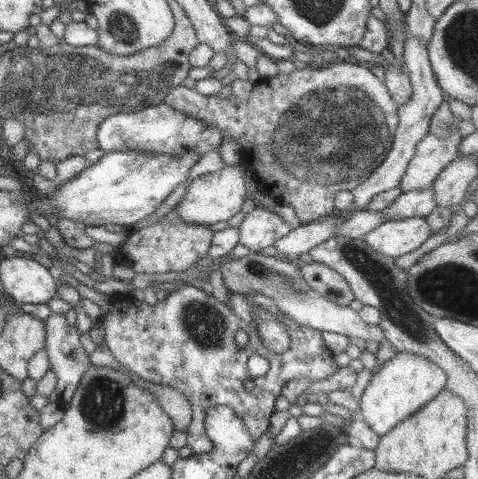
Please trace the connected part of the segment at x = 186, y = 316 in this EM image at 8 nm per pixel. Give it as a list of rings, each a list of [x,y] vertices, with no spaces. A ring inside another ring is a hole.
[[[179,286],[171,291],[167,291],[165,298],[154,305],[147,305],[143,301],[137,301],[132,295],[113,295],[111,299],[111,311],[100,317],[103,324],[103,345],[113,355],[115,363],[119,367],[125,367],[133,375],[141,377],[145,381],[153,382],[157,385],[171,387],[181,392],[191,406],[191,419],[187,427],[183,429],[187,444],[194,454],[205,454],[212,451],[213,445],[205,435],[203,429],[203,418],[207,408],[215,406],[227,406],[237,414],[243,422],[243,426],[249,432],[251,440],[255,441],[261,434],[266,432],[269,416],[275,412],[273,403],[277,395],[281,394],[281,388],[287,381],[297,379],[297,377],[309,377],[309,381],[314,382],[333,374],[337,370],[337,365],[333,361],[332,354],[323,345],[321,333],[317,329],[309,329],[303,325],[285,318],[274,306],[271,299],[263,295],[255,295],[252,300],[245,295],[232,295],[230,303],[224,305],[217,301],[212,295],[207,295],[203,290],[193,286]],[[256,307],[260,307],[268,315],[271,315],[277,322],[285,325],[285,331],[289,335],[289,346],[285,351],[274,354],[261,345],[261,339],[255,328],[254,312]],[[250,355],[258,355],[268,361],[268,370],[261,377],[251,377],[246,370],[246,361]],[[245,381],[251,381],[255,386],[253,390],[247,391],[243,386]]]

